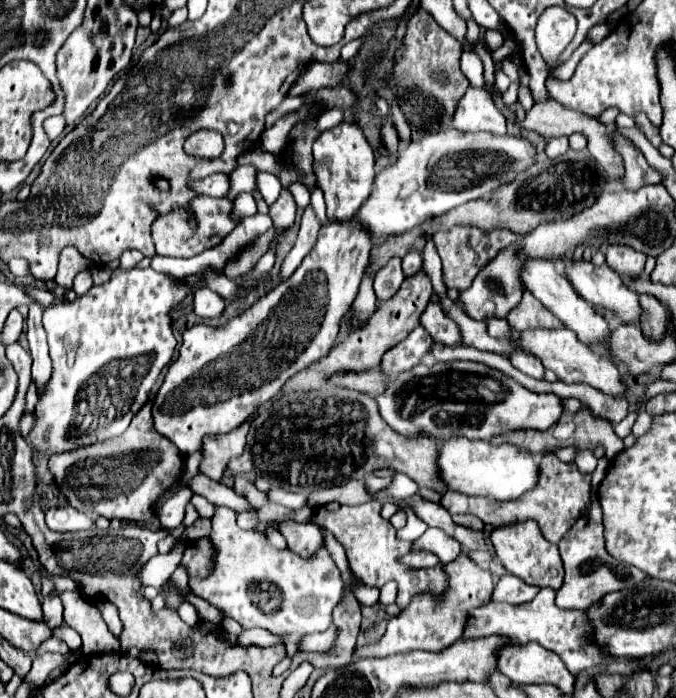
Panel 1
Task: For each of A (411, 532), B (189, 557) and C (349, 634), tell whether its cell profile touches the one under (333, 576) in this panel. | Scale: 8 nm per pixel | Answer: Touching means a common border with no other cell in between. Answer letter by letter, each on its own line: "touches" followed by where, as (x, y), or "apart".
A: apart
B: touches (213, 561)
C: touches (338, 604)

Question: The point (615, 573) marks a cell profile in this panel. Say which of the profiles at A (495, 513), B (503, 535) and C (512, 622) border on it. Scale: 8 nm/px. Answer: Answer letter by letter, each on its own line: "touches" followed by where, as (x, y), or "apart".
A: touches (576, 520)
B: touches (563, 567)
C: touches (566, 608)

